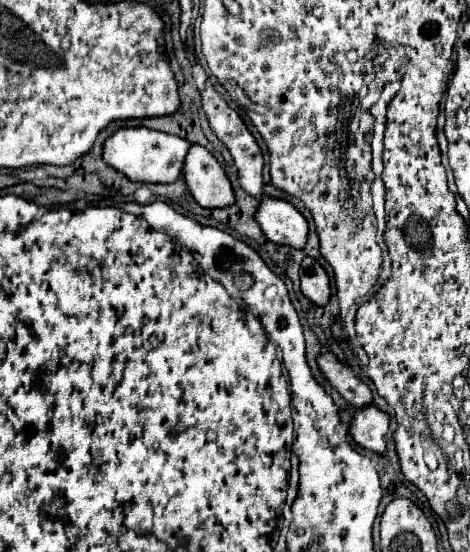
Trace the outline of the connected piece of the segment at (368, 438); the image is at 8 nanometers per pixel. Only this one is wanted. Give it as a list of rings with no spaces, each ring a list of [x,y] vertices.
[[[375,405],[359,407],[351,419],[349,433],[361,447],[385,453],[385,433],[389,429],[389,415]]]

